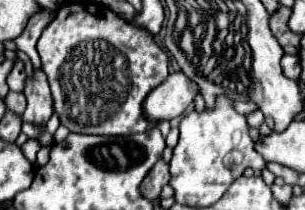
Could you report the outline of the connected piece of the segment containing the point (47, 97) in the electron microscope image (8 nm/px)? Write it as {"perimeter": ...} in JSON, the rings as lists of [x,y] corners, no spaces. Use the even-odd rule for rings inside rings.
{"perimeter":[[[42,68],[34,70],[32,76],[26,78],[24,96],[28,100],[28,106],[24,110],[24,122],[32,124],[46,124],[54,112],[52,108],[52,94],[48,86],[48,76],[42,72]]]}

